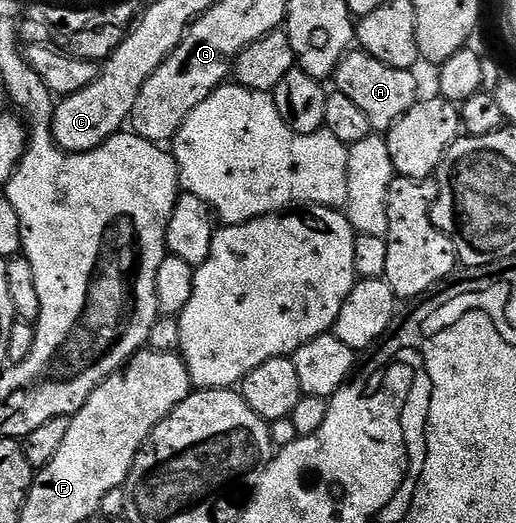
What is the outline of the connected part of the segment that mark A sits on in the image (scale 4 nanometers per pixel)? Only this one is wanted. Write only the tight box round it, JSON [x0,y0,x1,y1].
[334,48,421,132]

